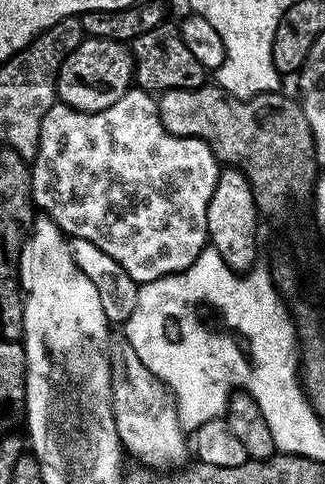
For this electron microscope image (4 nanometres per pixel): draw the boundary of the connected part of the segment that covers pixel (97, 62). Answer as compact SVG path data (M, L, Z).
M86 37L84 41L79 43L79 47L75 47L75 51L71 51L67 55L67 59L59 67L57 101L84 113L98 113L103 111L103 107L111 107L111 103L115 103L115 99L123 96L133 84L132 52L120 41Z

